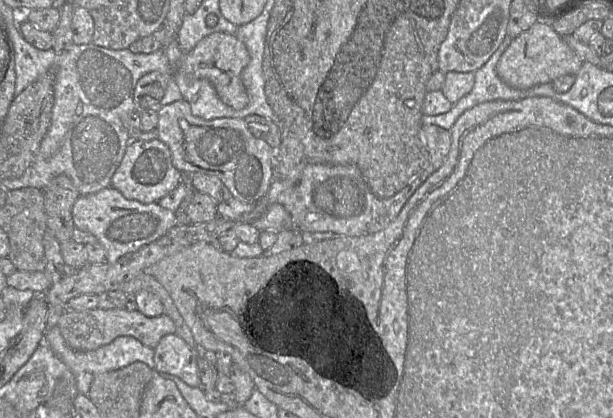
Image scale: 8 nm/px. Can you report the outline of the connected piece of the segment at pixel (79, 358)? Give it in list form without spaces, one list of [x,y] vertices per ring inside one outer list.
[[[56,325],[48,329],[44,335],[44,342],[47,343],[54,353],[70,368],[74,374],[78,392],[87,395],[94,377],[100,373],[116,370],[140,361],[150,368],[155,368],[154,349],[143,345],[133,336],[119,336],[111,343],[90,351],[77,351],[70,348]]]

